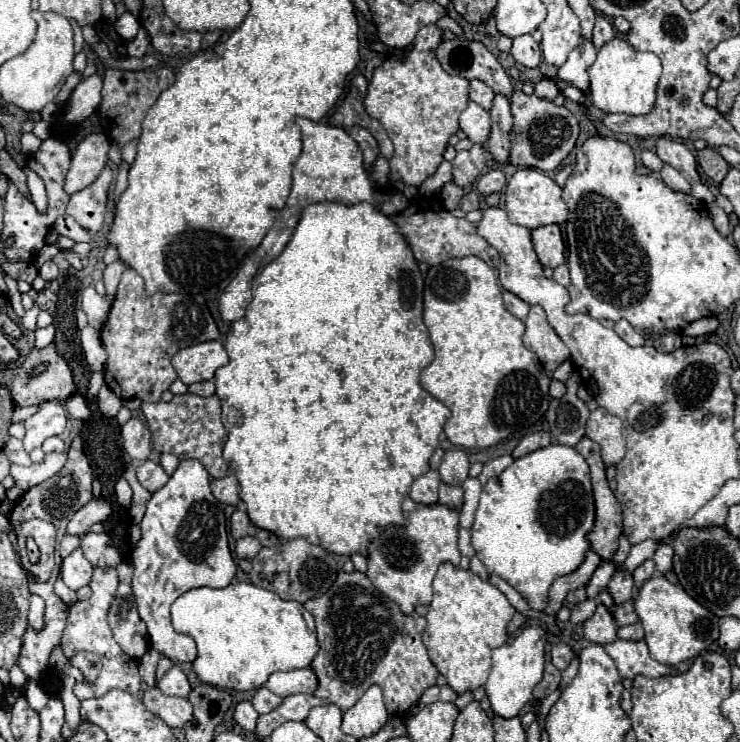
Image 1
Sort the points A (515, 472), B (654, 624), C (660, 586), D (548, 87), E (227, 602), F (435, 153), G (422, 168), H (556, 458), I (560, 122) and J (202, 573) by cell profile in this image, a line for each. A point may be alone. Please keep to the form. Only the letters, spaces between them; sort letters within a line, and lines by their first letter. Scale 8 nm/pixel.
A H
B C
D
E
F G
I
J

